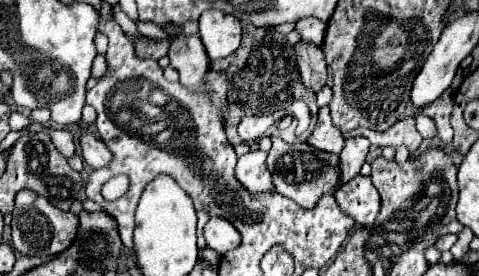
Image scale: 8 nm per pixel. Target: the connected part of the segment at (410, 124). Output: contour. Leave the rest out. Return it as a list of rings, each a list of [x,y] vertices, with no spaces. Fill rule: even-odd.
[[[409,117],[409,119],[401,119],[397,121],[391,129],[383,131],[383,133],[377,133],[377,131],[369,131],[369,129],[353,129],[351,133],[343,133],[345,139],[351,139],[351,137],[357,137],[357,135],[363,135],[371,141],[371,145],[379,145],[379,147],[385,147],[385,145],[391,145],[391,147],[401,147],[405,145],[409,151],[411,151],[411,159],[419,147],[419,143],[422,142],[422,137],[417,133],[415,129],[415,119]]]

